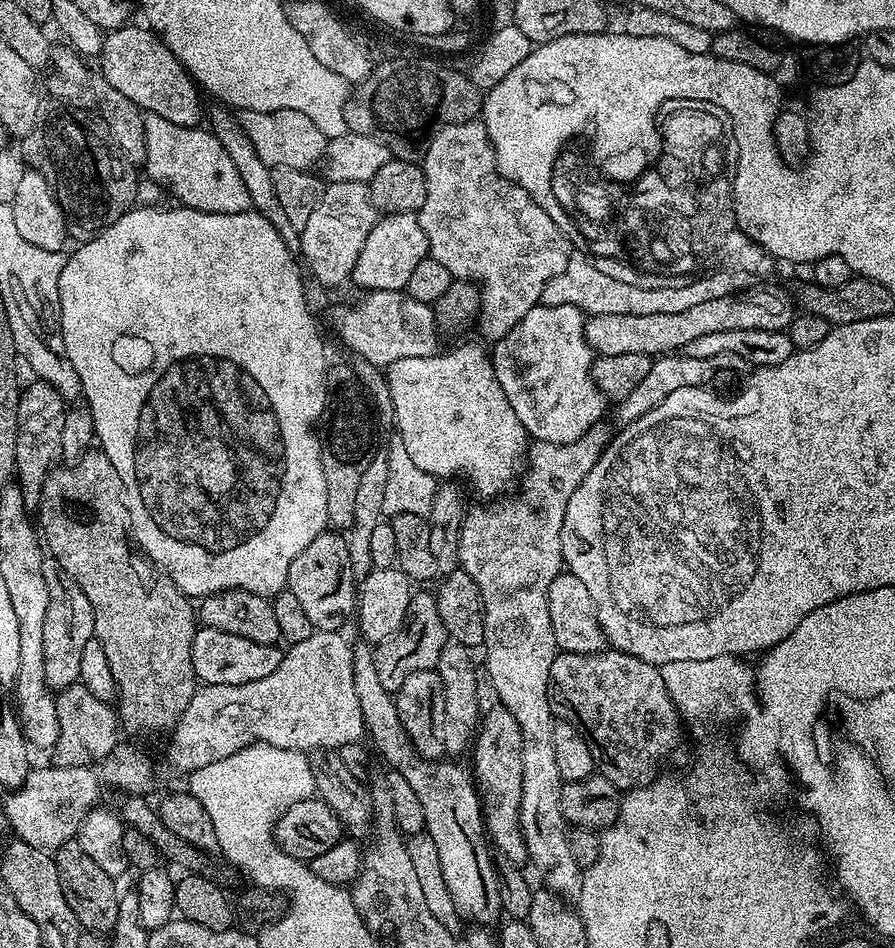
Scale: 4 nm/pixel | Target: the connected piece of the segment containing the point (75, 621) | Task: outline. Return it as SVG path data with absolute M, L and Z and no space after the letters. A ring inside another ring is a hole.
M54 558L45 559L42 578L46 578L48 587L46 626L42 626L42 656L46 666L48 687L59 690L79 681L82 649L86 646L86 642L94 639L94 614L78 582L74 582L74 578L70 578L70 574L66 574L66 570L62 570L62 566Z

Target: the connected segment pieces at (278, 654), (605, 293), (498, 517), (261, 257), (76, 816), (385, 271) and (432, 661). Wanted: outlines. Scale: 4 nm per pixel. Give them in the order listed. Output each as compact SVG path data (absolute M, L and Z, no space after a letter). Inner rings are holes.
M197 627L194 646L190 646L190 662L194 662L194 674L201 685L242 686L246 682L258 682L278 670L284 652L276 644L250 642L250 638L238 638L238 634L226 634L226 630Z
M573 251L568 258L568 268L562 270L546 286L540 295L540 303L546 306L574 306L579 312L585 314L679 314L681 310L690 310L696 306L696 300L710 302L710 298L725 295L724 280L720 276L712 276L709 280L697 278L687 284L671 284L667 291L642 290L642 286L630 286L626 282L618 282L618 278L609 278L601 265L595 264L587 256ZM677 286L680 292L672 292Z
M597 426L591 428L581 440L575 440L569 444L555 444L554 442L542 442L541 440L535 441L526 453L526 467L522 473L522 479L519 481L518 491L515 494L509 495L507 498L501 499L499 502L485 503L488 504L485 508L476 508L473 512L471 509L471 511L465 515L464 524L461 527L460 545L458 546L459 567L463 569L466 574L470 574L470 577L478 584L478 590L481 591L485 622L485 636L482 648L483 651L488 651L487 683L488 680L492 683L492 688L496 691L495 699L506 710L510 710L510 714L514 714L514 719L518 722L518 727L522 729L522 802L520 803L520 828L524 832L524 841L528 847L528 858L531 867L536 867L537 870L544 875L543 883L548 889L565 898L579 897L580 887L582 886L582 869L578 866L578 862L574 862L574 858L570 854L570 842L568 841L570 825L562 814L562 802L560 801L562 781L560 779L560 771L558 770L558 761L554 759L554 726L556 725L558 716L554 711L553 697L550 695L550 666L554 662L558 647L554 638L554 629L550 622L550 611L547 605L547 588L550 586L550 582L553 582L555 576L560 574L565 567L564 519L566 518L566 506L570 506L570 498L573 496L574 490L578 490L578 486L582 486L582 478L586 478L586 474L590 474L590 470L596 465L598 458L604 453L604 449L607 448L609 439L610 432L607 432L604 426Z
M137 206L137 207L135 207L135 208L131 208L131 210L130 210L130 211L129 211L129 212L127 212L127 213L126 213L126 214L122 214L122 218L118 218L118 222L114 222L114 223L113 223L113 224L111 224L111 226L109 226L109 227L108 227L108 228L107 228L107 229L106 229L106 230L102 230L102 231L101 231L101 232L99 232L99 234L98 234L98 235L97 235L97 236L96 236L96 237L94 237L94 239L92 239L92 240L85 240L85 241L83 241L83 243L81 243L81 244L80 244L80 245L79 245L79 247L77 247L77 248L80 248L80 249L78 249L78 250L77 250L77 252L76 252L76 253L74 253L74 254L73 254L73 256L71 256L71 255L69 255L69 256L68 256L68 257L67 257L67 259L65 259L65 261L64 261L64 269L63 269L63 270L62 270L62 274L61 274L61 275L60 275L60 277L59 277L59 278L58 278L58 294L59 294L59 295L60 295L60 329L61 329L61 330L62 330L62 342L63 342L63 343L64 343L64 345L65 345L65 346L66 346L66 358L70 358L70 363L72 363L72 365L73 365L73 366L74 366L74 370L78 370L78 378L79 378L79 379L80 379L80 381L81 381L81 382L82 382L82 396L83 396L83 399L84 399L84 400L85 400L85 401L86 401L86 405L87 405L87 406L88 406L88 408L89 408L89 410L90 410L90 412L91 412L91 414L93 414L93 426L94 426L94 428L95 428L95 439L96 439L96 440L97 440L97 441L98 441L98 448L99 448L99 451L102 451L102 452L104 452L104 453L105 453L105 454L106 454L106 458L110 458L110 462L111 462L111 463L112 463L112 465L113 465L113 466L114 466L114 470L118 470L118 478L122 478L122 486L123 486L123 487L124 487L124 499L125 499L125 500L127 500L127 501L128 501L128 522L129 522L129 525L130 525L130 536L131 536L131 539L132 539L132 540L133 540L133 541L135 541L135 543L136 543L136 544L137 544L137 545L138 545L138 548L139 548L139 551L140 551L140 552L141 552L141 553L143 553L143 555L144 555L144 556L145 556L145 557L147 557L147 559L148 559L148 560L149 560L149 561L151 561L151 563L152 563L152 564L153 564L153 565L155 565L155 567L156 567L156 568L157 568L157 569L160 569L160 570L162 570L162 572L163 572L163 575L165 575L165 576L167 576L167 577L168 577L168 579L170 579L170 580L173 580L173 581L174 581L174 583L176 583L176 585L178 585L178 586L179 586L179 587L180 587L180 588L181 588L181 590L182 590L182 591L184 591L184 595L185 595L185 596L187 596L187 597L189 597L189 598L203 598L203 597L205 597L205 596L209 596L209 595L210 595L210 594L214 594L214 593L215 593L215 592L225 592L225 591L226 591L226 590L230 590L230 589L231 589L231 588L241 588L241 589L242 589L242 590L246 590L246 591L247 591L247 592L253 592L253 593L254 593L254 594L258 594L258 595L259 595L259 596L267 596L267 597L269 597L269 598L272 598L272 597L275 597L275 595L276 595L276 593L278 593L278 592L283 592L283 591L285 591L285 589L287 589L287 587L288 587L288 575L289 575L289 574L290 574L290 562L294 562L294 558L298 558L298 554L302 554L302 550L306 550L306 546L310 546L310 542L314 542L314 538L318 538L318 534L322 534L322 533L323 533L323 532L325 532L325 530L326 530L326 529L327 529L327 528L328 528L328 527L329 527L329 523L328 523L328 511L327 511L327 510L326 510L326 474L322 474L322 458L321 458L321 457L320 457L320 453L321 453L321 451L322 451L322 444L321 444L321 441L320 441L320 440L319 440L319 439L318 439L318 432L315 432L315 430L314 430L314 429L312 429L312 427L314 427L314 426L315 426L315 424L316 424L316 412L320 412L320 413L323 413L323 412L324 412L324 411L325 411L325 408L326 408L326 377L327 377L327 375L328 375L328 369L329 369L329 367L330 367L330 364L329 364L329 361L328 361L328 362L326 362L326 361L324 361L324 340L323 340L323 338L322 338L322 337L320 337L320 328L319 328L319 326L318 326L318 325L316 325L316 322L318 322L318 320L317 320L317 317L316 317L316 316L315 316L315 315L312 315L312 313L311 313L311 312L310 312L310 310L308 310L308 309L307 309L307 306L306 306L306 301L305 301L305 299L304 299L304 297L303 297L303 278L302 278L302 276L301 276L301 273L302 273L302 272L301 272L301 269L300 269L300 268L298 268L298 269L296 269L296 268L292 268L292 260L294 260L294 253L293 253L293 252L292 252L292 251L290 251L290 249L288 249L288 247L287 247L287 246L286 246L286 242L282 242L282 234L278 234L278 230L274 230L274 226L273 226L273 225L272 225L272 223L271 223L271 222L269 222L269 221L268 221L268 220L267 220L267 218L265 218L265 217L264 217L264 216L263 216L263 214L261 214L261 212L257 212L257 211L255 211L255 210L249 210L249 211L247 211L247 212L239 212L239 213L238 213L238 214L218 214L218 213L217 213L217 212L203 212L203 211L202 211L202 210L194 210L194 209L193 209L193 208L186 208L186 207L183 207L183 206L172 206L172 207L176 207L176 208L164 208L164 207L165 207L165 206Z
M117 743L113 752L103 757L101 764L89 762L69 768L33 767L26 782L4 800L4 816L12 823L15 839L26 842L38 850L52 854L67 840L75 837L88 809L99 805L100 788L121 788L124 794L144 794L152 780L152 764L140 748L132 744Z
M389 212L377 219L374 230L370 230L370 238L366 238L366 246L362 246L362 254L358 254L358 262L354 266L350 280L368 292L407 289L410 273L418 267L418 262L428 256L426 234L422 234L420 218L414 212Z
M417 591L406 610L404 625L389 640L379 641L375 649L378 682L382 682L382 686L388 692L393 694L399 692L402 682L406 682L410 674L418 674L418 670L427 668L435 669L438 654L442 654L444 645L449 639L435 595L431 591L429 593Z

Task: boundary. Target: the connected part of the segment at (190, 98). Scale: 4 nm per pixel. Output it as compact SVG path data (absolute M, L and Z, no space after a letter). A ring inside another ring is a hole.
M121 26L105 35L104 45L98 57L99 75L104 76L106 82L110 82L110 86L114 86L114 90L126 94L126 98L130 98L130 102L137 104L144 112L158 114L158 118L166 118L166 122L174 122L174 126L197 127L202 120L202 108L200 112L200 100L196 97L198 88L192 76L151 28L147 26L132 27Z

